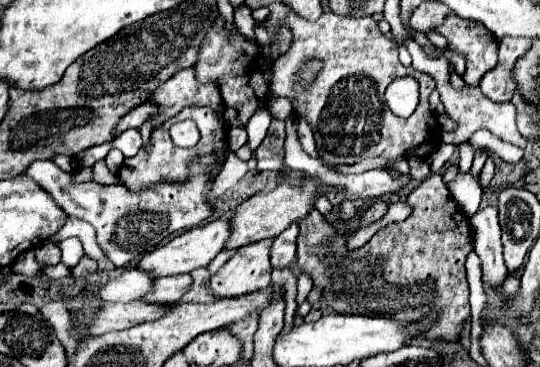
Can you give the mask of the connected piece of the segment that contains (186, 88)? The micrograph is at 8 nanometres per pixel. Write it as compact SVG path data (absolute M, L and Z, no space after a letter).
M194 68L174 74L168 82L158 86L148 96L148 102L158 106L158 110L150 116L150 120L154 120L156 116L162 116L162 122L166 122L176 114L180 114L186 106L208 106L224 122L226 108L222 104L222 98L218 98L218 88L214 84L200 86L200 82L196 80Z

